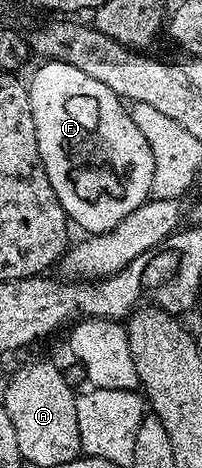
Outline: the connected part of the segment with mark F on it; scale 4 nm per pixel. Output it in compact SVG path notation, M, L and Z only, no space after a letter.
M47 60L44 63L44 66L36 68L35 75L32 76L31 82L29 81L27 99L29 100L29 112L33 118L33 128L37 134L37 152L41 156L41 164L45 168L45 176L49 176L49 184L53 188L53 192L57 196L61 208L66 212L68 219L74 225L76 222L81 229L87 230L83 232L86 232L88 235L105 234L117 228L142 202L148 201L151 194L151 185L153 184L153 168L155 167L151 143L148 135L146 133L143 135L142 128L131 119L130 112L126 110L128 107L120 99L116 98L114 94L110 93L107 87L101 85L85 72L81 72L77 67L68 62Z

